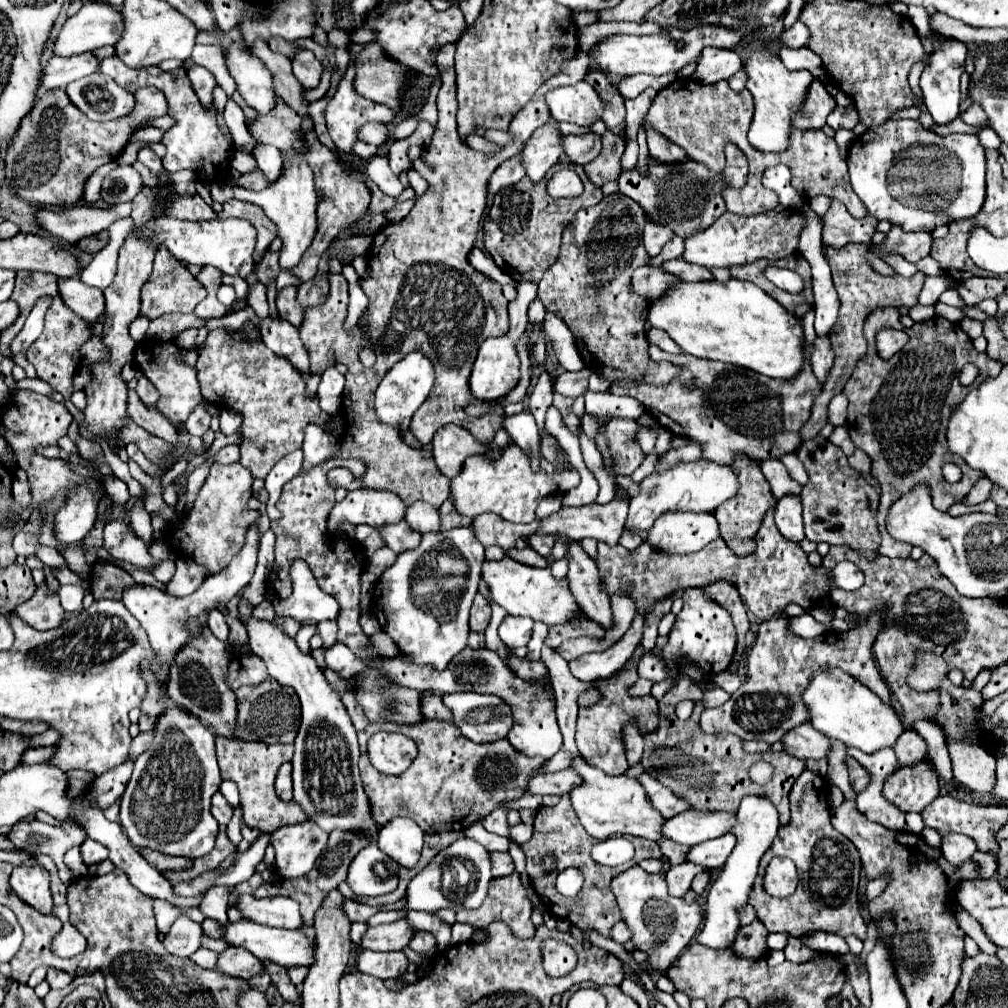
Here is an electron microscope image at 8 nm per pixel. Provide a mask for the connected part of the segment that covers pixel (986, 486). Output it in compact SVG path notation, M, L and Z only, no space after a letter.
M981 477L981 479L971 487L969 495L963 497L963 503L965 503L965 505L977 505L977 503L981 503L981 501L987 501L991 489L993 489L991 481L985 479L985 477Z

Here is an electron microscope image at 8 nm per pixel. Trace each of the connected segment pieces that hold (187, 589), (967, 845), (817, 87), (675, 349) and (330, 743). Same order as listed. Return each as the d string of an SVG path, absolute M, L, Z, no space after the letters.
M185 557L177 559L177 573L175 577L167 583L167 593L173 597L185 597L189 593L193 593L201 581L207 577L205 569L201 569L201 565L197 565L195 561L185 561Z
M947 833L941 841L941 851L943 857L953 863L953 865L961 865L963 861L971 859L971 855L977 851L977 845L971 837L967 835L959 835L959 833Z
M813 79L807 89L803 107L793 115L791 121L799 129L819 129L825 125L825 119L833 107L837 107L835 97L825 89L819 79Z
M651 328L647 333L647 338L665 352L671 354L683 353L681 348L661 329Z
M249 617L241 619L249 631L249 645L255 655L259 655L269 675L283 685L291 685L301 701L301 729L295 739L293 755L293 801L305 809L311 823L331 833L333 829L353 831L357 835L375 837L379 825L369 813L369 799L359 777L359 743L351 717L335 687L325 679L323 671L317 667L315 659L303 655L295 641L281 633L275 623L257 621Z

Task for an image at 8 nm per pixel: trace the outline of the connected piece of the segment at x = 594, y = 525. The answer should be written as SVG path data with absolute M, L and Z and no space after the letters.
M623 491L621 497L615 497L613 501L599 505L599 503L591 503L591 505L583 505L583 507L561 507L561 511L541 519L541 527L539 533L547 533L553 535L557 533L557 529L565 529L567 537L573 537L577 541L591 537L597 541L603 541L607 545L617 545L619 537L623 535L625 529L625 519L627 519L627 509L629 509L629 493Z

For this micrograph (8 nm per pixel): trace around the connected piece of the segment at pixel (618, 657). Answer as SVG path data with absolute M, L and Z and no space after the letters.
M635 615L629 631L617 643L613 643L607 651L587 653L587 655L571 661L569 663L571 673L577 679L589 681L589 683L595 681L597 677L613 675L633 655L633 649L641 643L641 635L643 635L643 617Z

